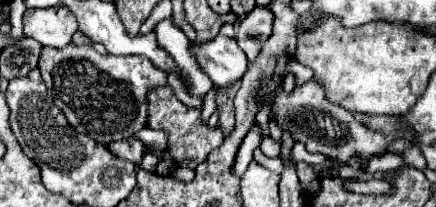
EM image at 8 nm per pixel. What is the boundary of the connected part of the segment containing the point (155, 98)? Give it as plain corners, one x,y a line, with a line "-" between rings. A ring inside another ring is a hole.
168,85
152,89
148,93
148,101
150,101
150,111
148,111
148,127
150,129
162,129
168,133
168,151
172,155
172,159
176,163
186,163
190,169
196,169
212,149
220,147
224,133
220,131
220,127
208,127
200,115
202,109
194,109
184,105
182,101
176,99
176,95
172,93
172,89

